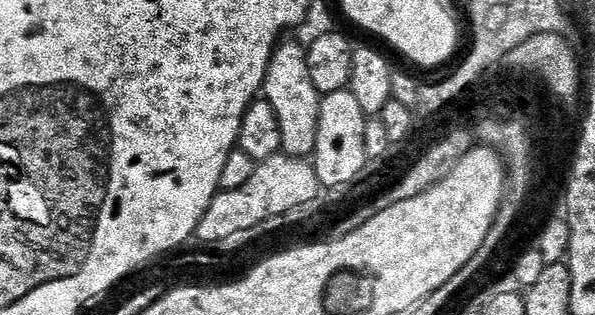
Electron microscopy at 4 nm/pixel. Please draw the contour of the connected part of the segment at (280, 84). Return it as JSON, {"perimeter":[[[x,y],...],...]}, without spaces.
{"perimeter":[[[287,40],[278,43],[273,57],[269,59],[263,96],[271,102],[271,110],[275,110],[275,118],[279,118],[281,152],[287,156],[309,158],[315,150],[315,134],[319,130],[319,106],[322,95],[319,90],[315,90],[311,82],[311,70],[307,70],[306,45]]]}

